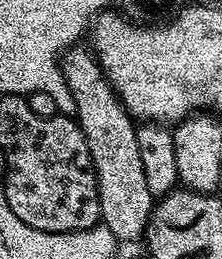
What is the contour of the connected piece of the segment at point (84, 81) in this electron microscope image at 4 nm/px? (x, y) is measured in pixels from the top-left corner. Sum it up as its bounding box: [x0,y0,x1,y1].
[60,44,156,243]

